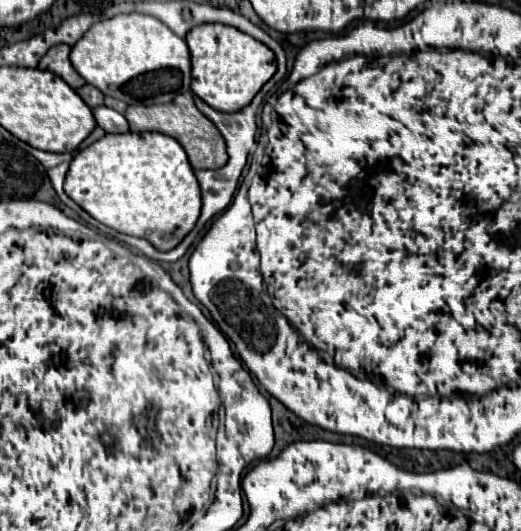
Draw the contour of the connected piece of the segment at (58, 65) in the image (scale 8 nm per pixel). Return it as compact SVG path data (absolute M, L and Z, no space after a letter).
M56 44L52 46L46 56L42 56L38 68L40 70L50 70L54 72L56 76L64 78L68 86L72 86L74 90L78 90L80 86L84 86L84 78L70 66L70 60L68 60L68 52L70 52L70 46L68 44Z

